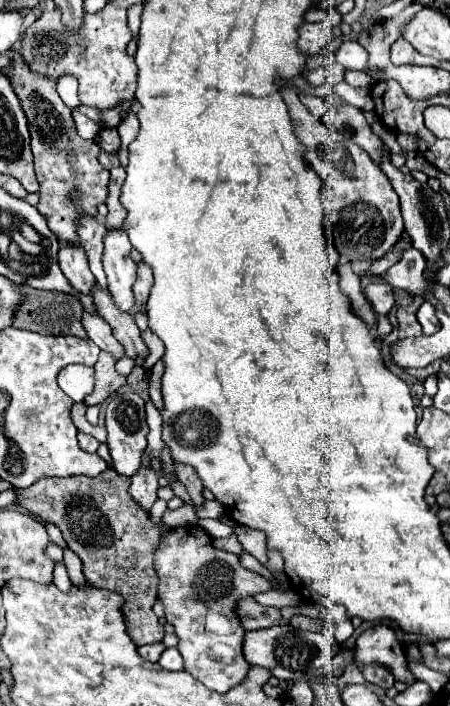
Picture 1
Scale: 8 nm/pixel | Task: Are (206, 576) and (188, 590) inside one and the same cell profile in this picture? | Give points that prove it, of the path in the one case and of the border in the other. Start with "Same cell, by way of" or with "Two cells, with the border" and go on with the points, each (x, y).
Same cell, by way of (198, 585)

